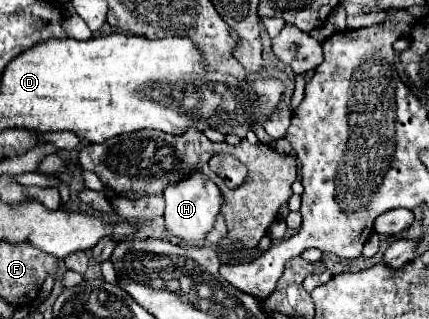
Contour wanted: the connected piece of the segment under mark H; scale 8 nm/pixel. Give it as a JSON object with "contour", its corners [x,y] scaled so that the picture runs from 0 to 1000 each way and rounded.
{"contour":[[[452,545],[438,564],[392,583],[382,596],[382,627],[387,627],[387,658],[382,658],[387,721],[410,746],[420,746],[434,771],[452,771],[452,777],[480,771],[480,734],[499,715],[499,696],[517,652],[513,589],[485,552]]]}

